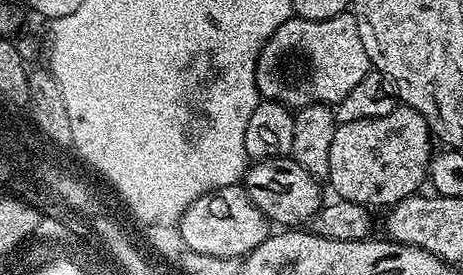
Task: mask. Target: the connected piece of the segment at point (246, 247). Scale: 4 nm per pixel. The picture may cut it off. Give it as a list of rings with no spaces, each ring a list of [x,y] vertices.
[[[239,184],[218,188],[207,196],[197,198],[185,210],[178,223],[184,233],[185,243],[198,254],[209,254],[217,258],[245,258],[269,235],[269,221],[264,212],[251,201],[246,188]]]

